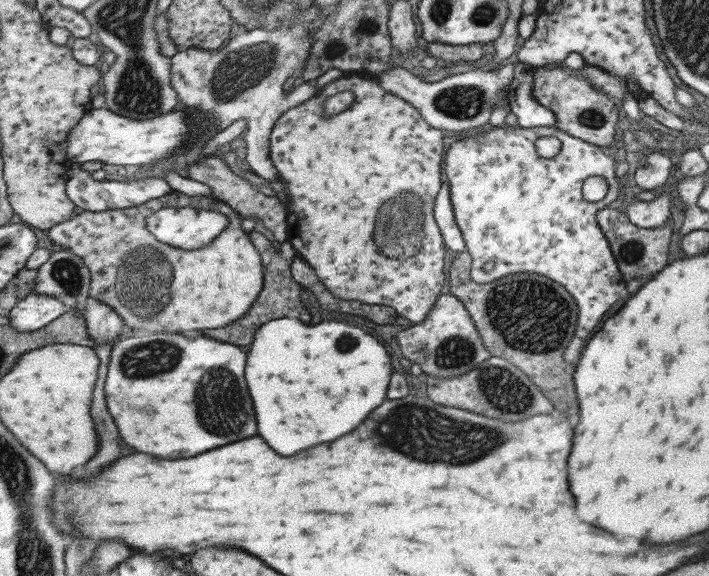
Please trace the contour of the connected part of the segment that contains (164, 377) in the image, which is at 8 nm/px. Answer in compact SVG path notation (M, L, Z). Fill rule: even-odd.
M140 332L140 334L123 339L113 346L109 378L107 378L107 388L105 388L105 394L107 394L107 400L109 400L109 410L113 412L117 426L121 428L123 440L127 444L131 444L135 450L147 452L147 454L153 454L153 456L161 456L161 458L173 458L173 460L191 458L191 456L203 454L207 450L213 450L213 448L219 448L219 446L225 446L225 444L231 444L231 442L259 434L253 400L249 396L249 388L247 388L247 380L245 380L245 366L247 366L247 354L239 346L233 346L233 344L223 344L223 342L217 342L213 338L195 338L193 340L193 338L185 338L185 336L179 336L179 334L161 334L161 332L143 334L143 332Z

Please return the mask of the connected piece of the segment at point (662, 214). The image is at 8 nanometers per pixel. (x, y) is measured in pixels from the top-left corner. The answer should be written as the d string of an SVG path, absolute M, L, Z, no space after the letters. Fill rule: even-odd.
M675 178L666 180L664 190L659 198L651 201L635 201L627 205L625 214L629 221L641 228L659 228L669 220L669 195L675 188Z

